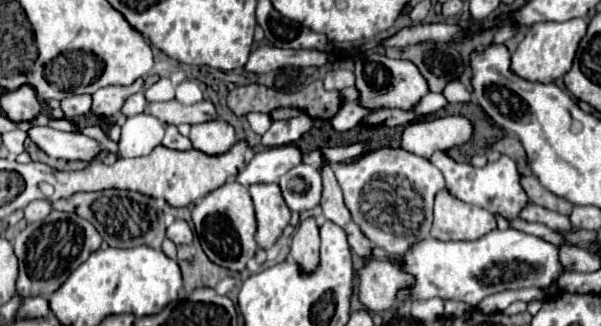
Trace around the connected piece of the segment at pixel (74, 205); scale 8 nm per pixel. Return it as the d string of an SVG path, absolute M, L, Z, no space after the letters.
M107 189L107 191L93 191L93 193L75 193L69 199L59 199L51 203L57 211L77 213L79 217L87 219L95 225L99 235L109 247L137 247L147 245L153 249L161 249L161 243L165 239L165 223L163 215L155 203L153 197L133 193L133 191L119 191L119 189Z

